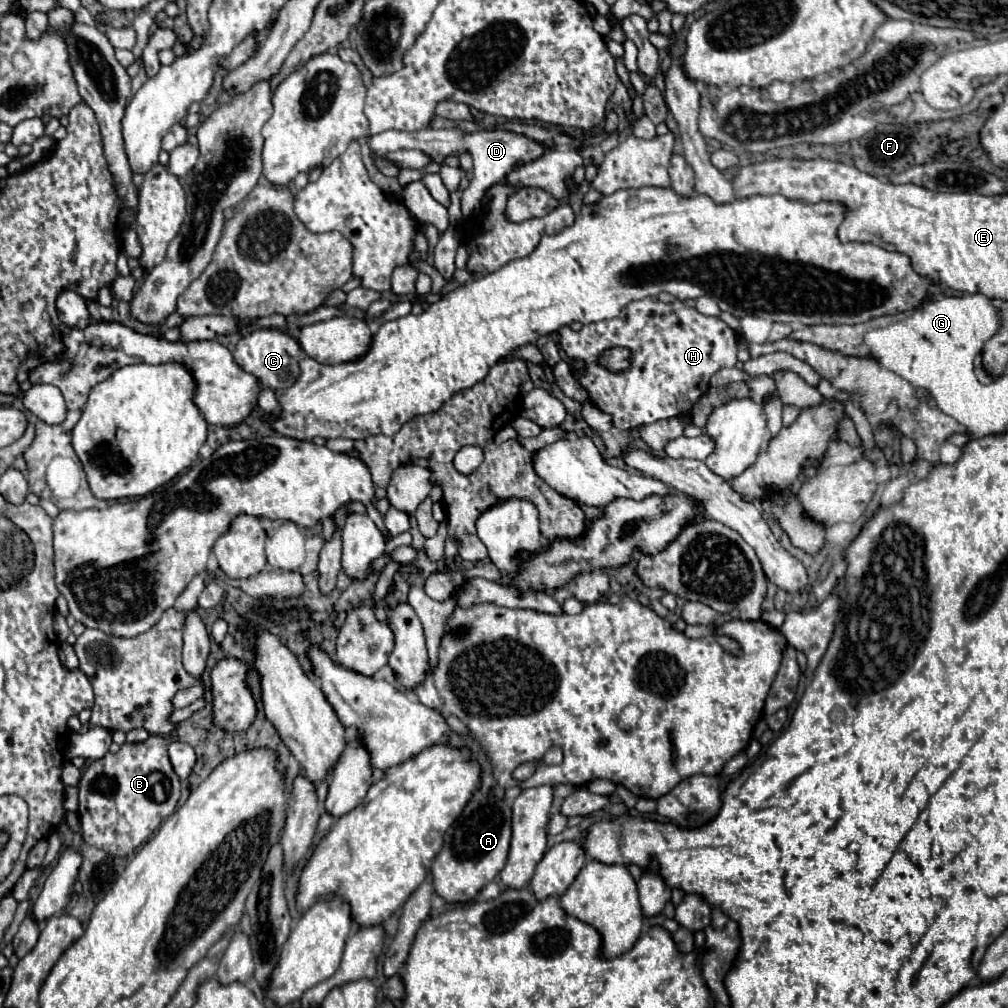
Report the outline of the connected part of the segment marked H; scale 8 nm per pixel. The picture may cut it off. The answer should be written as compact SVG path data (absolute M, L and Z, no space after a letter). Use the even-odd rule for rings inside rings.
M657 297L631 301L615 319L583 325L581 331L573 331L571 327L565 327L559 329L557 335L561 349L569 357L581 359L585 363L585 371L577 375L579 383L589 391L591 401L601 411L613 417L613 425L619 429L637 429L643 423L655 423L659 419L687 415L693 409L693 405L707 393L711 375L723 367L735 367L737 363L737 335L727 323L723 323L719 317L701 315L697 309L691 309L681 301L661 303ZM615 345L625 345L633 351L631 367L625 373L613 373L597 365L599 355Z

